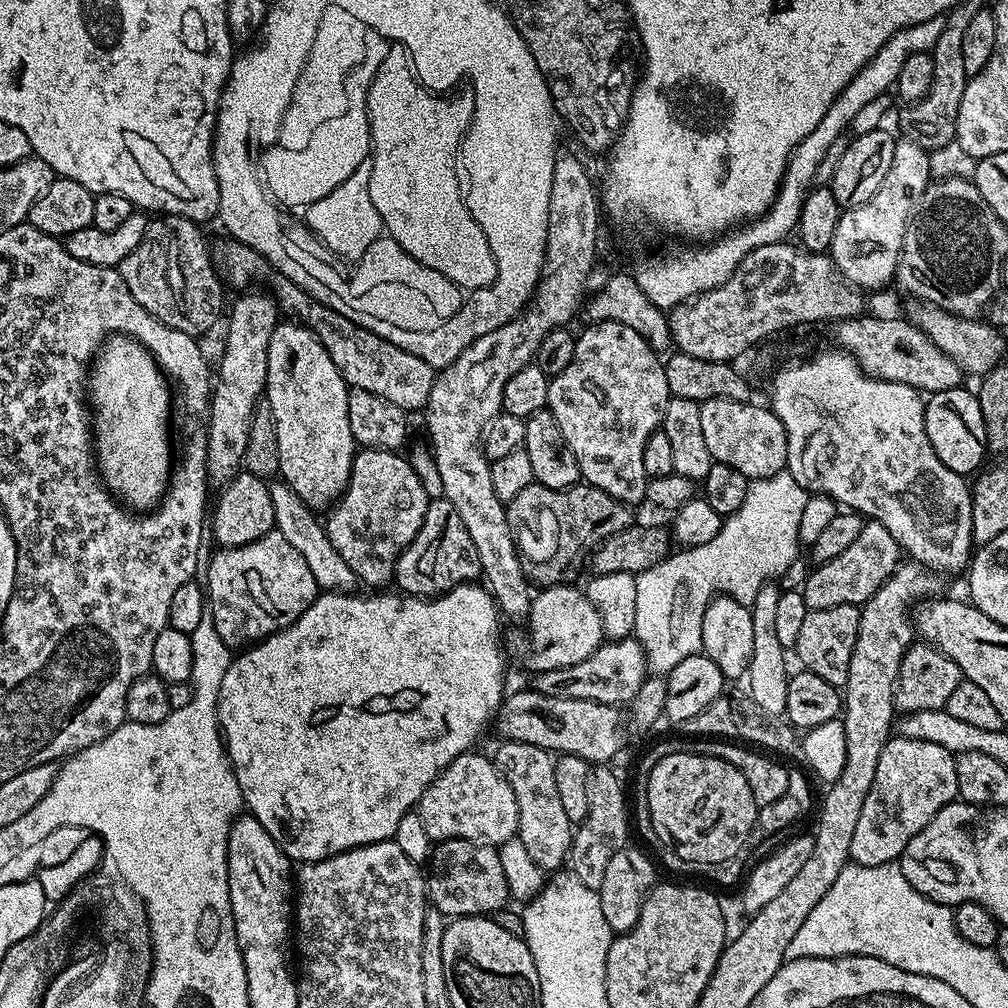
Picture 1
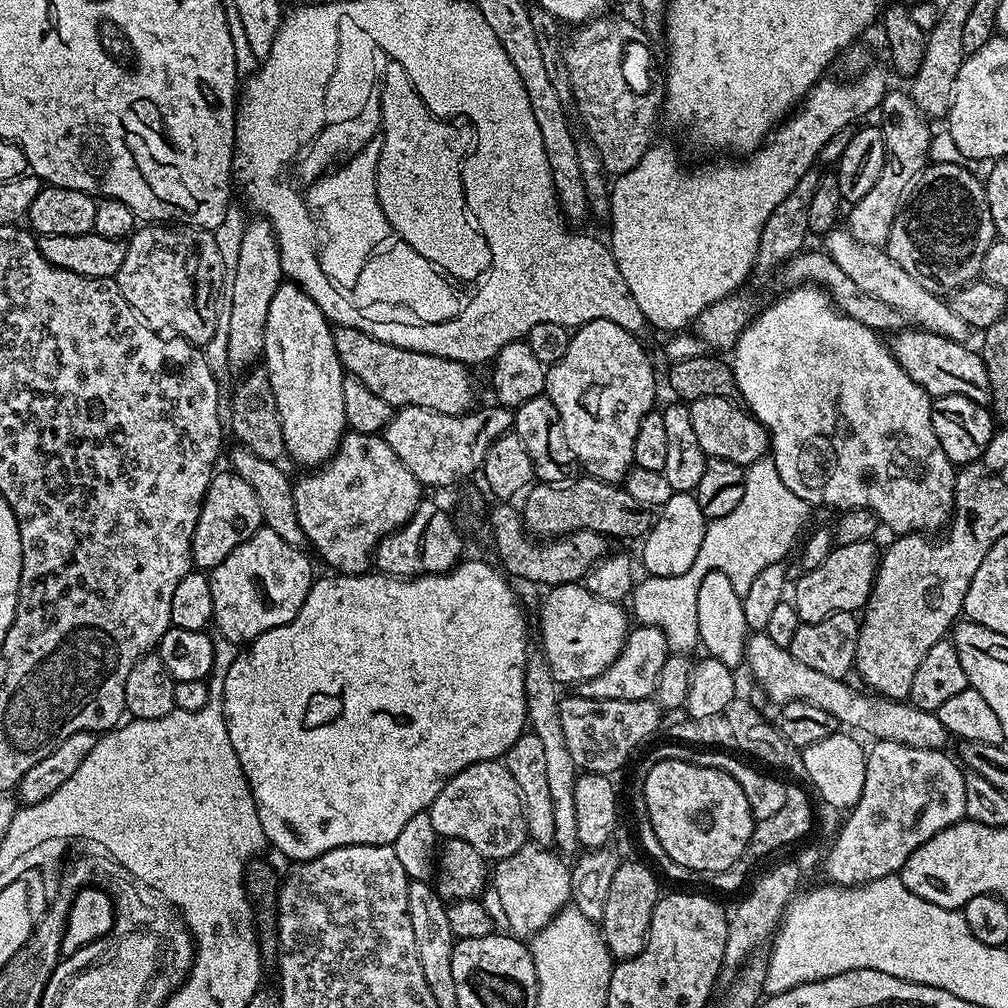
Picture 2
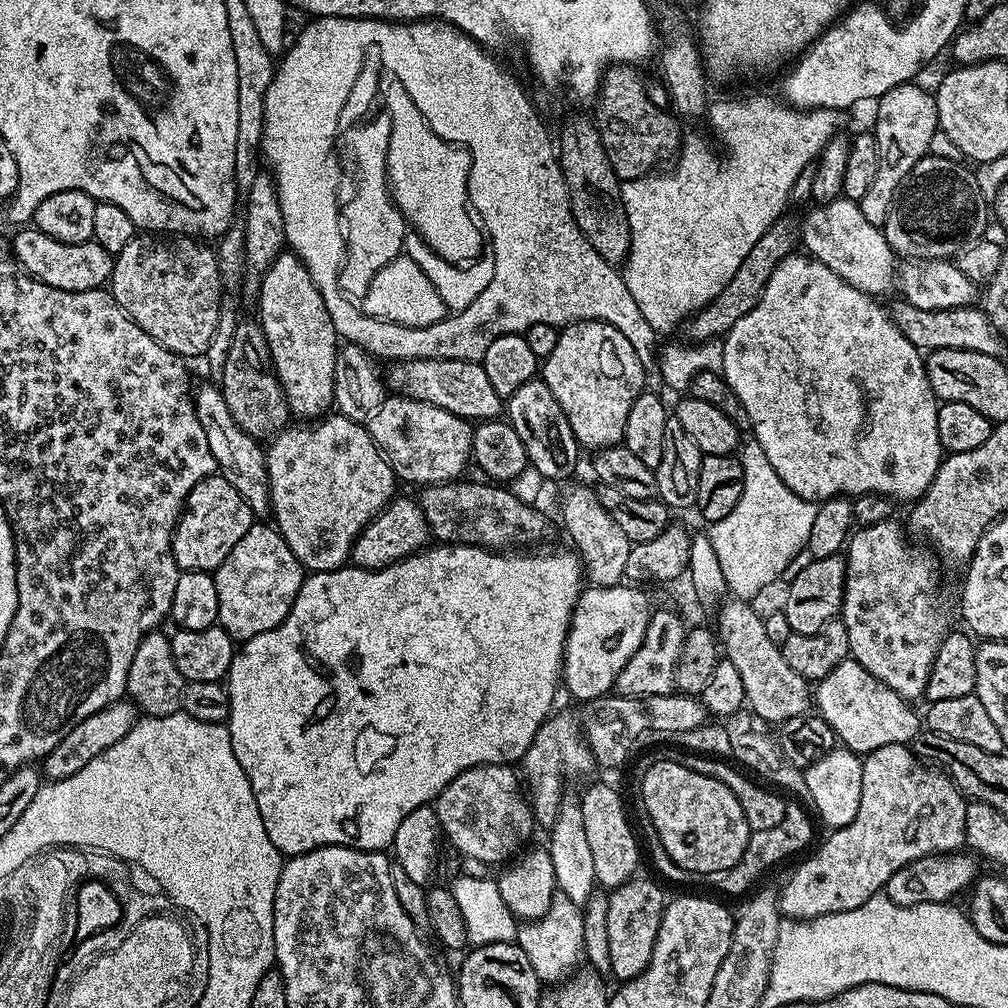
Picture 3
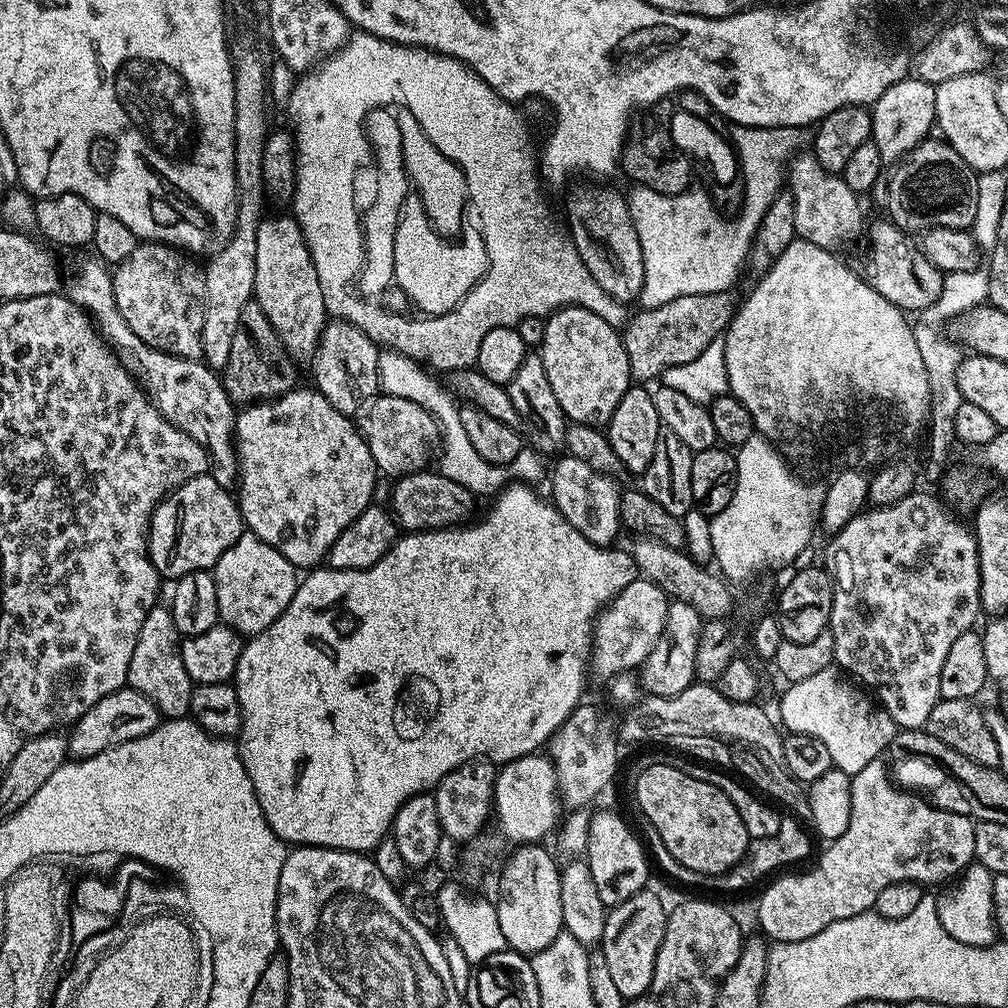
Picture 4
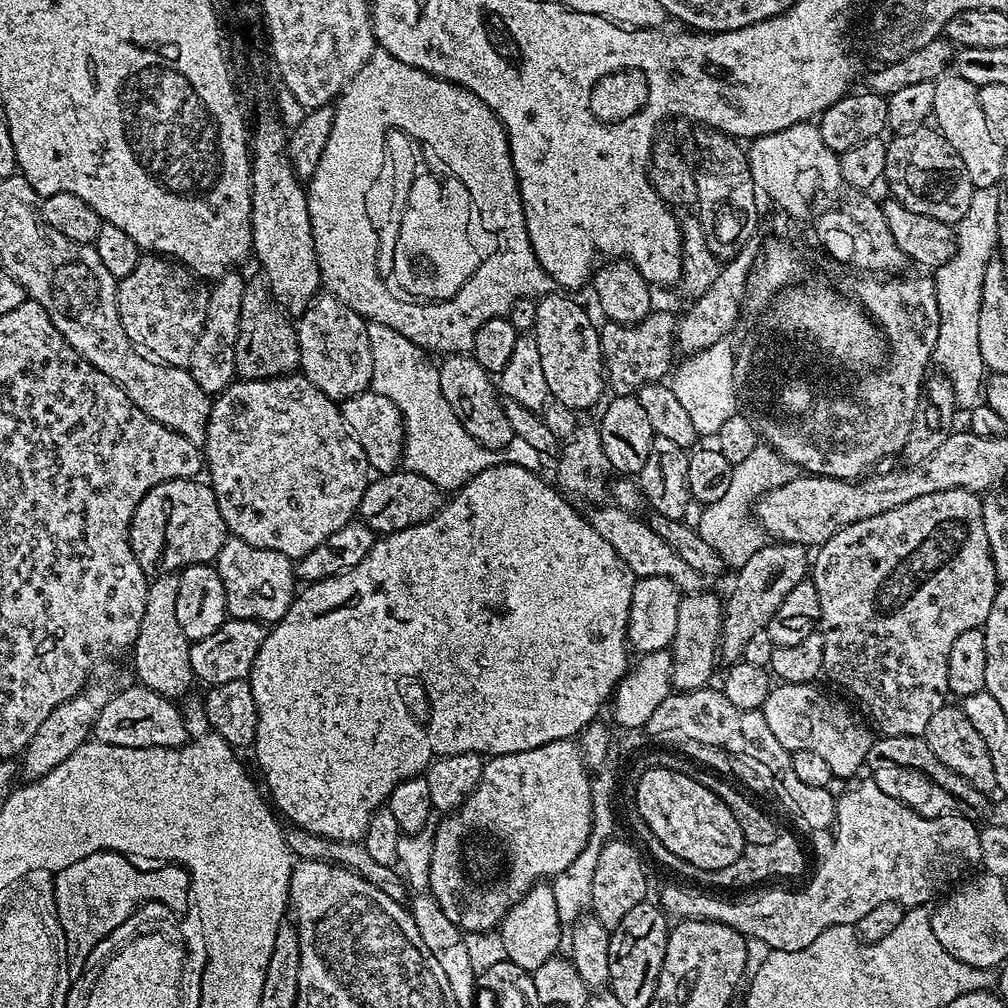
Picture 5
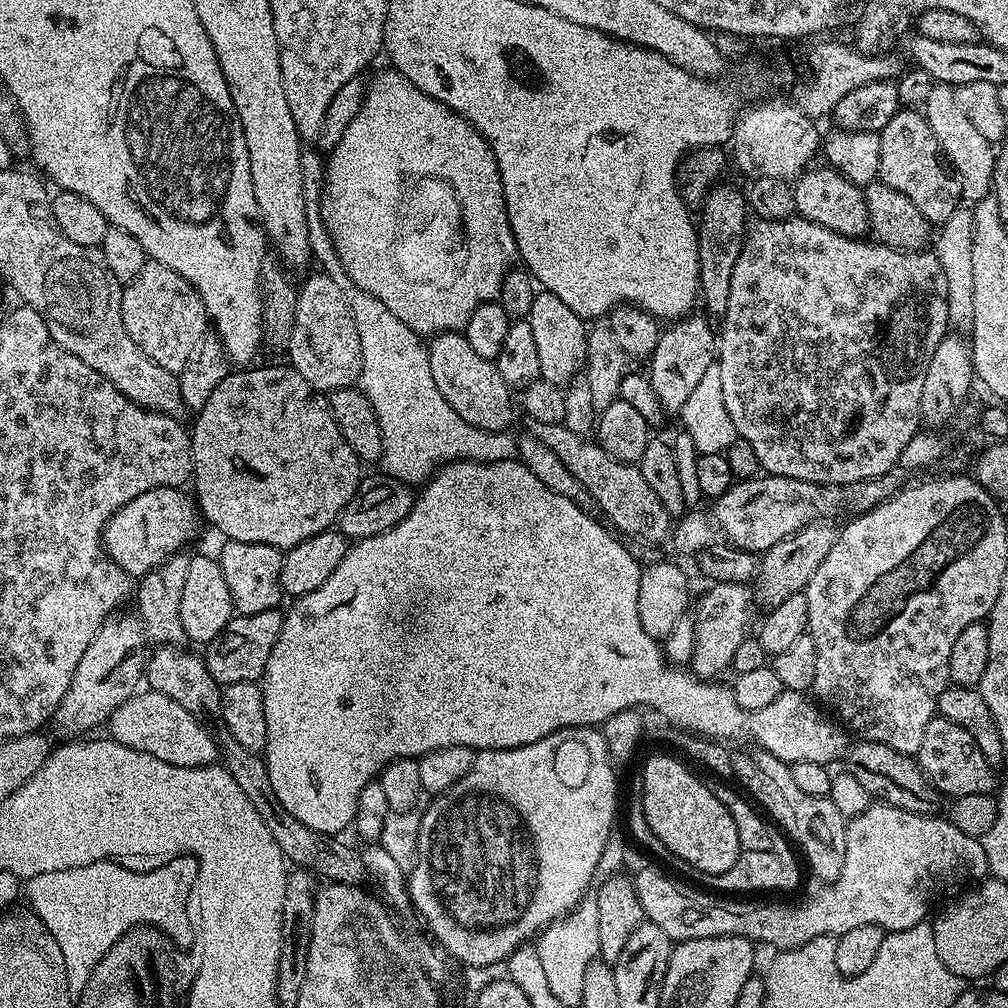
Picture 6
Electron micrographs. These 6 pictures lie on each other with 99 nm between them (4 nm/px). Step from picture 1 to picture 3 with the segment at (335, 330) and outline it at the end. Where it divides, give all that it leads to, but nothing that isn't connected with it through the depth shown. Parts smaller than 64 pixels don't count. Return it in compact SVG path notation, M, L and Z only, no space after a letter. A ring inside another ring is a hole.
M434 358L433 360L398 360L389 363L386 368L386 384L393 393L409 396L418 402L430 402L442 410L450 410L450 414L460 416L469 422L495 420L502 412L502 397L490 378L486 378L483 363L474 360L451 360L450 358Z

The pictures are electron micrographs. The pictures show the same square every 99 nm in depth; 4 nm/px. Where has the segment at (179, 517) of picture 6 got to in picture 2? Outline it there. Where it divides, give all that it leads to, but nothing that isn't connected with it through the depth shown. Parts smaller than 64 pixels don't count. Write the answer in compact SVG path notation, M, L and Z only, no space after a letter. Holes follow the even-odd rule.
M231 470L217 471L206 490L202 510L198 514L198 526L194 526L192 562L197 569L211 570L224 561L242 542L246 542L263 525L262 506L254 486Z

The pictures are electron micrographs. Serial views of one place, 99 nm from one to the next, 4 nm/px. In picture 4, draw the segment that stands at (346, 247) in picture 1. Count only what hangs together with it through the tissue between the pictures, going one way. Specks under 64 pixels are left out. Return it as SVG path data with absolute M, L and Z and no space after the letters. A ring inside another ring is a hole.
M391 107L375 108L366 114L364 137L368 140L374 164L376 160L376 197L373 198L372 205L368 209L365 207L362 212L364 269L358 277L358 292L364 298L380 298L394 284L394 232L398 227L403 202L410 193L410 181L402 158L402 134L398 130L398 118Z

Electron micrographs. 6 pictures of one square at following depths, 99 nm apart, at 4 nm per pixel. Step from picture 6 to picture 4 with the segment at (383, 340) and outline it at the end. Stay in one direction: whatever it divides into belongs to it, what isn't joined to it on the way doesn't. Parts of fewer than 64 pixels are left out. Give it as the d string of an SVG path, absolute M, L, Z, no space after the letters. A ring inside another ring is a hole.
M381 351L378 358L378 374L380 375L380 392L383 395L394 398L410 398L410 402L418 402L418 406L425 408L436 419L436 426L440 429L438 471L446 478L466 486L466 490L471 492L473 497L495 497L509 481L536 486L539 485L538 482L543 476L545 479L545 457L528 446L518 454L518 458L514 458L514 462L509 464L495 464L486 462L486 458L481 458L478 450L474 450L474 446L470 443L470 437L466 434L466 430L462 427L460 408L453 393L441 381L440 385L435 380L437 377L414 358L406 358L406 354L397 352Z

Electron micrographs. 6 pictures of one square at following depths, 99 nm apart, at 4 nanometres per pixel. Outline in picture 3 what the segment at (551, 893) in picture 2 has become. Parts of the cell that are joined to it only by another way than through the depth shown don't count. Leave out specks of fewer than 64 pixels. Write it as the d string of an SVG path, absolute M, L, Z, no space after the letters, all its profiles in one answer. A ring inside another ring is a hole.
M559 890L555 892L552 904L545 916L519 925L515 943L522 949L533 966L541 983L557 984L575 973L584 953L583 931L585 929L584 914L581 907Z

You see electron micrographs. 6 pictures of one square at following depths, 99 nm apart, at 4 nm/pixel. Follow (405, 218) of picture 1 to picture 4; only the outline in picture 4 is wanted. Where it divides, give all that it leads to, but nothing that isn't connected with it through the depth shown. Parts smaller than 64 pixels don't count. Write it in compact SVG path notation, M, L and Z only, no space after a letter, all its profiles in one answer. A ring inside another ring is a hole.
M403 110L396 112L398 130L402 134L402 158L404 168L414 192L420 196L422 206L428 215L430 223L444 237L456 238L461 235L460 227L464 224L464 208L469 207L468 187L462 170L430 138L426 138L426 130L418 126L418 118Z

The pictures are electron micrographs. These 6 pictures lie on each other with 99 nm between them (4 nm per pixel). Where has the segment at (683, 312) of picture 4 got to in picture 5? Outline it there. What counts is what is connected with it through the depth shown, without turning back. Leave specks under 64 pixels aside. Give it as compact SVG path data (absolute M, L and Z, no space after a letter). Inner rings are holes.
M653 310L636 324L605 323L600 328L606 388L612 396L630 396L647 384L661 383L673 371L677 317Z

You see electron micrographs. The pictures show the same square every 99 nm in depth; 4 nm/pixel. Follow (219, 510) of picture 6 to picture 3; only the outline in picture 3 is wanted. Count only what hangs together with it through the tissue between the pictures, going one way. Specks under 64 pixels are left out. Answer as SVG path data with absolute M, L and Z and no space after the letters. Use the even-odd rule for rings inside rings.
M328 414L322 419L319 419L315 423L317 424L316 426L308 426L306 424L309 423L293 423L291 426L282 429L282 431L277 432L275 436L271 437L270 443L267 445L264 466L268 469L268 497L272 499L272 511L270 516L274 521L276 531L280 533L280 537L284 539L286 546L290 546L294 558L298 558L298 562L304 569L309 573L333 572L335 568L345 567L345 565L349 563L352 555L352 547L360 531L362 531L385 506L392 503L398 492L398 489L396 489L396 487L398 487L398 481L396 473L392 471L392 467L388 464L388 460L378 450L378 446L370 438L367 427L365 427L361 421L351 420L339 414Z

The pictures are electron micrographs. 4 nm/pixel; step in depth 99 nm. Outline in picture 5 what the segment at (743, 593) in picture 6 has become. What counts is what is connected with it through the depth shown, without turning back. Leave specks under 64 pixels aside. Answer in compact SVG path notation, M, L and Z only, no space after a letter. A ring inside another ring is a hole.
M709 590L681 595L678 606L678 630L674 634L670 651L673 658L672 687L678 692L693 692L705 687L718 665L720 631L724 625L721 597Z

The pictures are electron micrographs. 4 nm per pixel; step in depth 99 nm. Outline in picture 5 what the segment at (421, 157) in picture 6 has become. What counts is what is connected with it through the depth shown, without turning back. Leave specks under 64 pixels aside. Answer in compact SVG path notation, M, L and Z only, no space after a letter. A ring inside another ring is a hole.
M377 50L373 52L370 59L362 66L362 70L358 70L358 74L354 74L354 78L350 78L350 82L340 92L334 101L336 113L334 114L334 122L330 130L330 138L326 138L326 148L322 150L322 158L318 161L318 170L314 170L312 179L307 181L306 191L308 193L308 213L310 214L310 226L314 234L314 250L318 258L318 266L320 267L320 283L323 291L329 296L338 298L338 302L346 302L346 306L350 306L350 310L354 310L361 316L363 320L382 326L390 326L390 330L398 330L398 334L402 334L406 338L410 338L410 342L414 342L414 346L424 349L429 354L440 352L441 357L451 356L453 354L471 353L474 346L474 334L478 334L478 326L490 322L490 318L498 318L499 316L507 316L510 306L514 306L514 302L518 302L522 298L539 298L549 295L553 291L554 285L552 280L546 274L546 270L542 268L538 262L538 258L534 254L534 246L530 246L530 234L526 230L526 214L524 213L524 203L520 197L520 184L516 180L516 171L512 165L512 155L510 154L510 146L508 145L508 135L502 126L502 122L492 113L490 106L486 106L486 102L482 102L470 90L466 90L461 84L452 84L448 80L443 80L437 76L426 74L420 68L414 66L406 66L406 62L398 62L398 58L394 58L389 52ZM389 128L397 128L402 130L413 141L425 144L446 167L449 168L451 175L456 177L458 182L462 182L469 191L472 199L472 207L475 215L480 215L480 220L484 223L484 228L488 232L496 232L496 245L492 248L492 253L485 255L481 259L477 269L474 270L473 276L469 278L465 285L450 300L433 300L431 302L417 302L412 298L402 298L399 300L390 289L384 288L386 284L385 277L381 276L378 270L378 258L376 251L378 250L378 238L376 237L377 225L372 224L372 220L368 217L368 191L372 188L372 183L380 176L380 171L385 171L386 157L384 155L384 133Z

